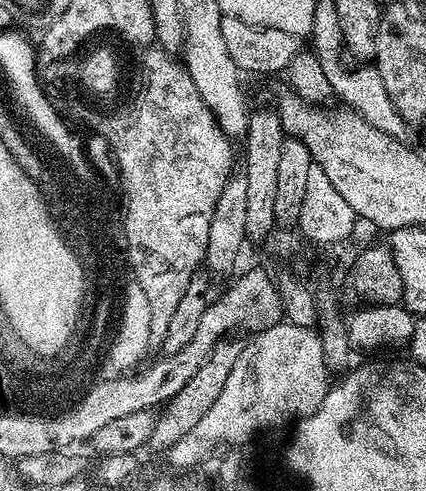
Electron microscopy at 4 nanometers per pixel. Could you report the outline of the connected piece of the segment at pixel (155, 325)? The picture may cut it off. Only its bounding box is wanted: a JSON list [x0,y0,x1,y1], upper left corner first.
[113,51,237,345]

